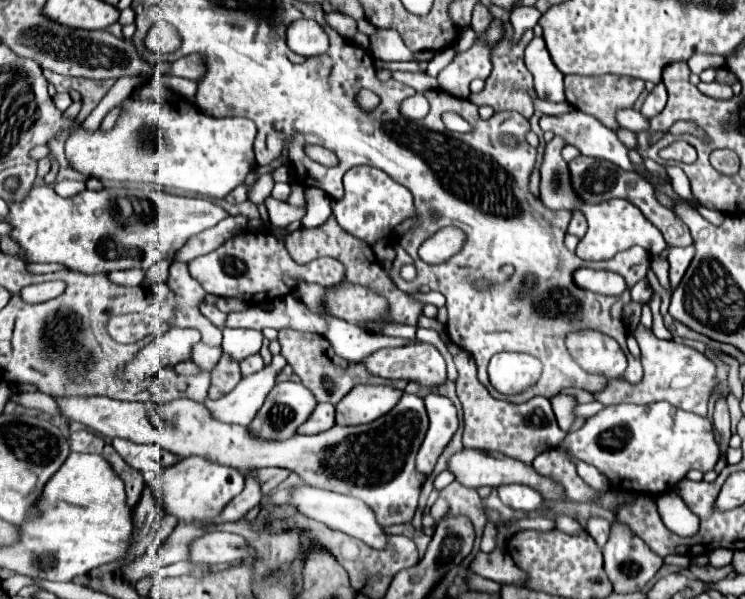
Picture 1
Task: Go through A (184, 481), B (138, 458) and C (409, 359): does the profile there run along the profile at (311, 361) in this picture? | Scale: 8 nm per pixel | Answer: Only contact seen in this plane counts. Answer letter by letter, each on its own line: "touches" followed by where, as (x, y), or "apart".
A: apart
B: apart
C: touches (382, 377)

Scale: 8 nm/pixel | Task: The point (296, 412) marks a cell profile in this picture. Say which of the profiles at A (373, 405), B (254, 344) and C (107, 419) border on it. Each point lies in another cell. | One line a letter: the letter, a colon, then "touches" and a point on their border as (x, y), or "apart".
A: apart
B: apart
C: touches (269, 438)

